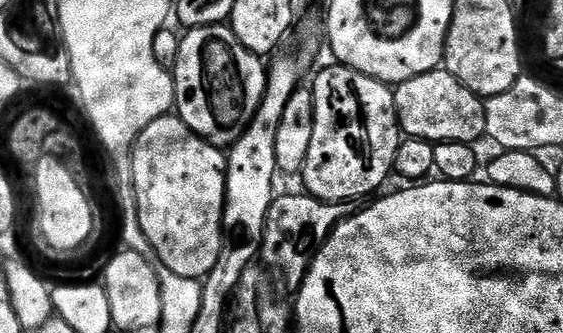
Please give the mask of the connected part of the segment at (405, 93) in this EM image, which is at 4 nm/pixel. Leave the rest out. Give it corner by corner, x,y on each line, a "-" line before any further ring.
438,69
428,71
411,81
396,84
393,92
397,119
401,130
408,138
426,139
428,143
459,141
476,144
477,139
486,138
485,105
481,96
471,93
451,72

